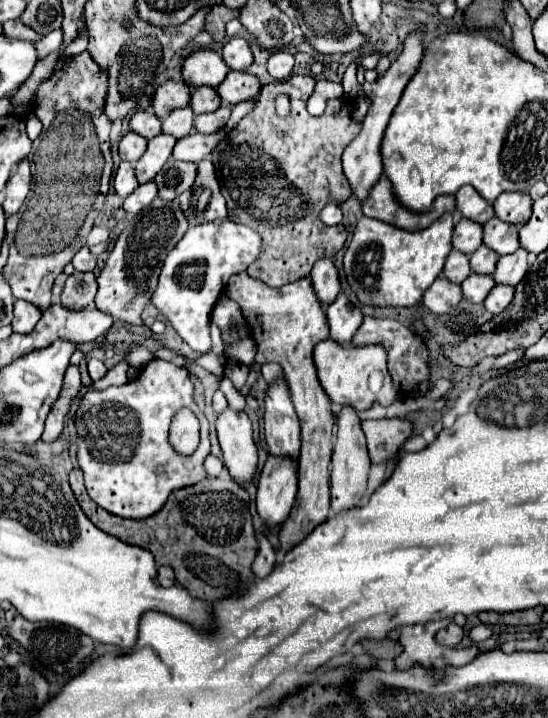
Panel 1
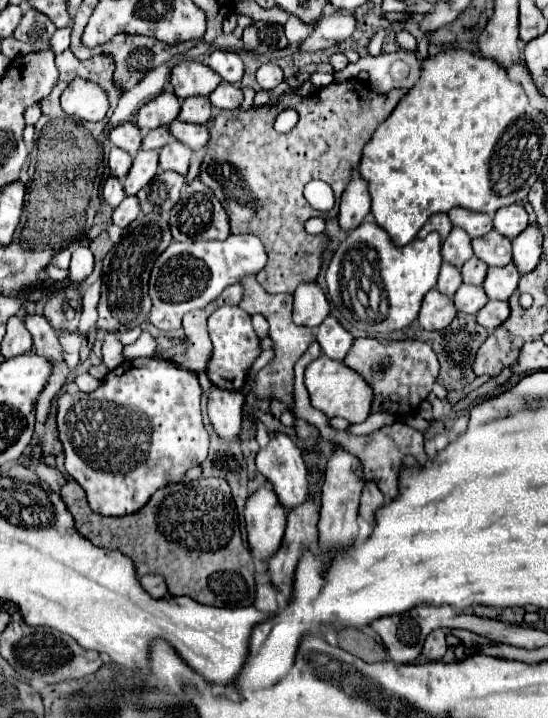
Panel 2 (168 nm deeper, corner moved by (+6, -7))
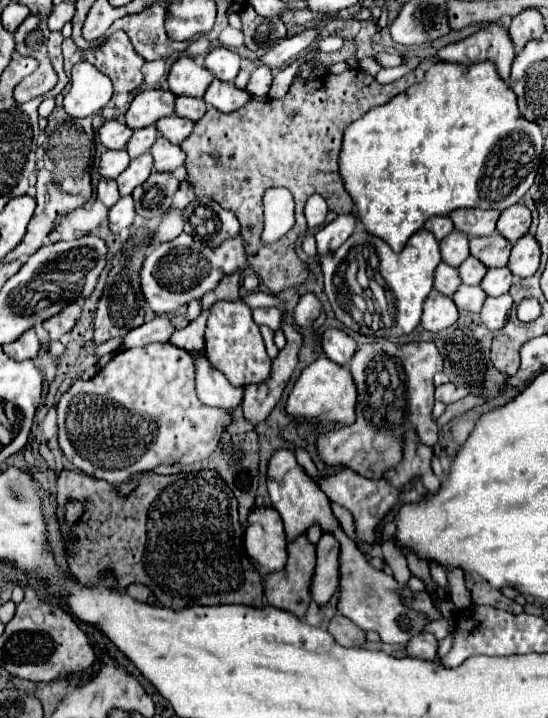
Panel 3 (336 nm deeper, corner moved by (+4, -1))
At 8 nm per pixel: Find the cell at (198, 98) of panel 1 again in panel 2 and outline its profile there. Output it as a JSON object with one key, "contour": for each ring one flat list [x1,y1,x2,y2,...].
{"contour":[[188,97,182,101,182,111,178,115,186,123,208,123,212,119,212,103,208,97]]}

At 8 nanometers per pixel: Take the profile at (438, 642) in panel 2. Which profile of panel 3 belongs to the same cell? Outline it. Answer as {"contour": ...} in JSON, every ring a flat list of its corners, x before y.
{"contour":[[420,633,418,637,414,637,414,641,410,641,410,645,406,645,406,655,418,659,436,659,436,647,438,641,434,635]]}

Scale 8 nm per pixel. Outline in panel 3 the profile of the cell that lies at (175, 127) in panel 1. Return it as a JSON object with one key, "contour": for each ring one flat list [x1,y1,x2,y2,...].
{"contour":[[154,125,134,131,134,135,130,137,130,141,128,141,128,145,126,145,126,151,128,151,130,159,136,159,136,157,140,157,142,153,146,153,146,151,152,147,152,143,156,141,156,137,158,137,158,131,156,131]]}

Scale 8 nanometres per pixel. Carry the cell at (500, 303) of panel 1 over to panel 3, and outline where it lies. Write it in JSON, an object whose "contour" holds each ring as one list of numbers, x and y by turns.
{"contour":[[508,293,500,295,500,297,488,297,484,301,484,307,480,313,482,323,492,331,502,329,502,325,506,325,506,321,508,321,510,307,512,307,512,297]]}

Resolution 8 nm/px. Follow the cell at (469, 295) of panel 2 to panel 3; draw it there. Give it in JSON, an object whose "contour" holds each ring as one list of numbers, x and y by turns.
{"contour":[[460,285,458,291,454,293,454,303,460,311,470,311,470,313,480,313,482,303,486,299,486,293,482,287,470,287,470,285]]}

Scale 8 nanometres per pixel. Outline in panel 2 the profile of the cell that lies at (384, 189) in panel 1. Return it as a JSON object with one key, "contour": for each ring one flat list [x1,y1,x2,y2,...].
{"contour":[[436,213,436,215,432,215,432,219,428,219,428,223,424,225,424,231,420,231,418,237,422,239,422,237,426,237,430,231,438,231,440,237,444,239,444,237,450,233,450,229,452,229,452,223,450,223,448,215,446,215,446,213]]}

